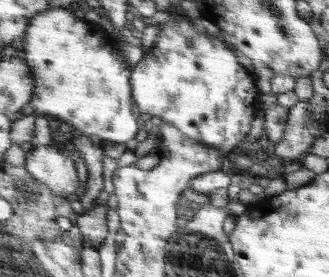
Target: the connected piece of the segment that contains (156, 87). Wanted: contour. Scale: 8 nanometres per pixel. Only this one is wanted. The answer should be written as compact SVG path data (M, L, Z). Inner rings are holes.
M176 18L175 23L160 25L160 31L157 35L157 39L153 43L149 53L131 69L130 82L132 99L140 113L144 112L145 114L151 114L153 117L156 116L161 118L163 123L169 123L170 125L173 125L178 131L181 131L181 134L186 138L194 140L195 142L199 142L205 145L205 147L219 148L219 150L223 151L225 155L231 153L231 150L239 146L241 141L243 141L243 139L245 139L245 137L249 134L251 123L254 121L254 117L256 116L258 109L262 108L267 101L267 99L261 96L260 92L258 91L259 87L257 85L255 76L237 61L236 52L232 47L225 42L220 41L215 36L199 33L195 29L193 22L183 21L183 19Z

